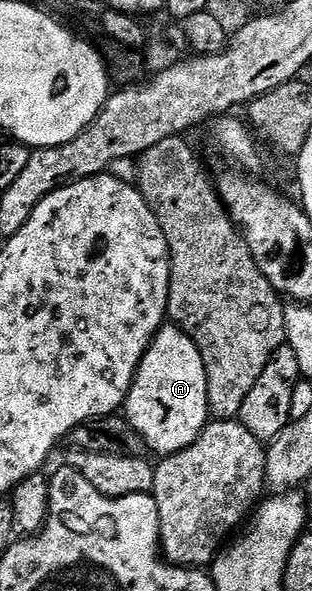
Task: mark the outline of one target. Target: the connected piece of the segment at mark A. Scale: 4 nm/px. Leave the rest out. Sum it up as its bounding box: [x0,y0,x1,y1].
[123,323,211,455]

